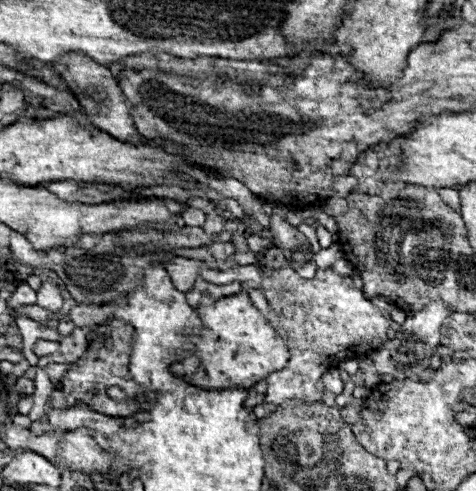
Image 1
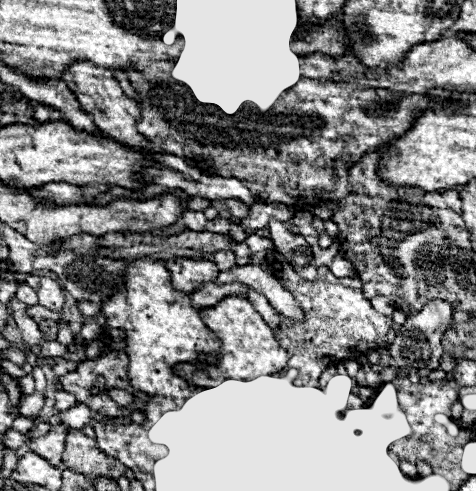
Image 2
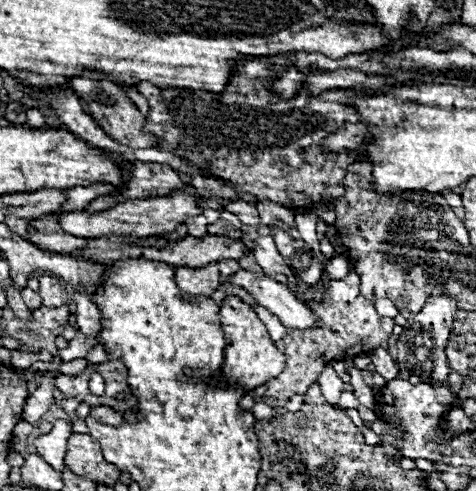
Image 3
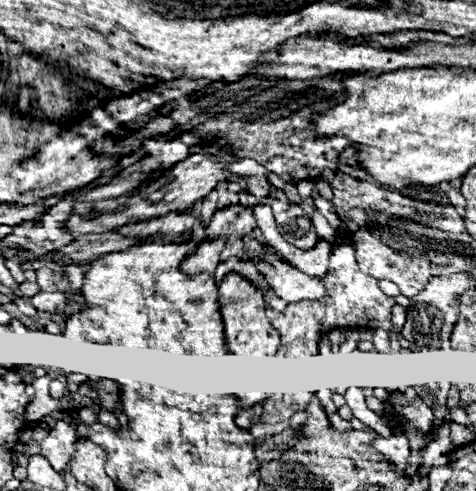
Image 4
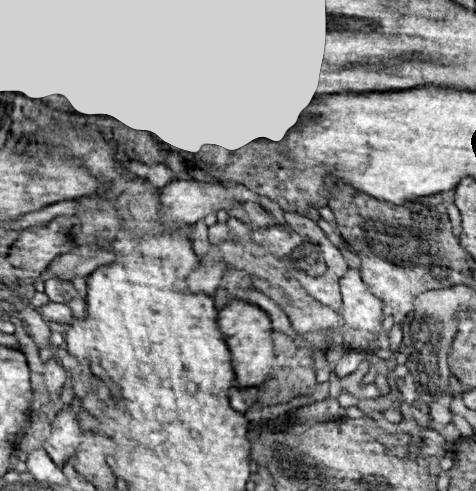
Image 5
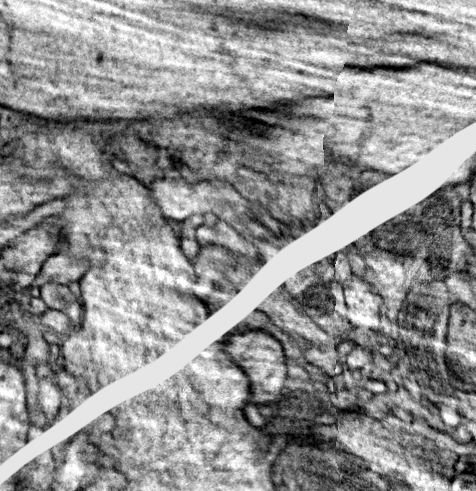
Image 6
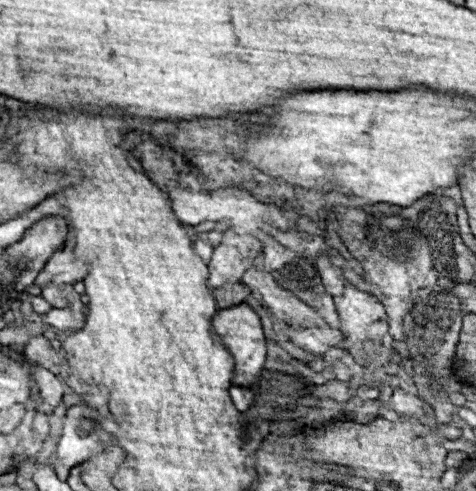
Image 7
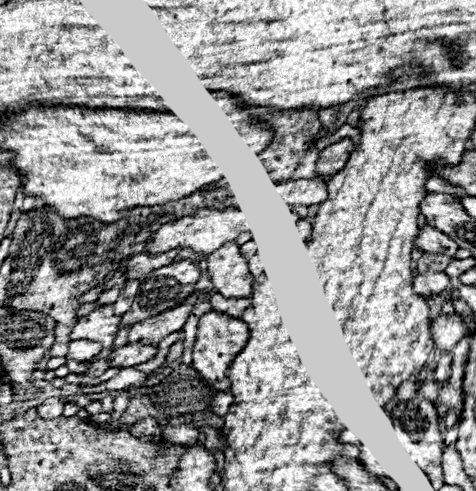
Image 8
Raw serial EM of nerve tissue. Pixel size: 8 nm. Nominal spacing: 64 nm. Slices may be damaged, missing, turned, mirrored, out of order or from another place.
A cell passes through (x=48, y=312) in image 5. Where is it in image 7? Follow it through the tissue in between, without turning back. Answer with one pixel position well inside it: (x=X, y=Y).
(x=62, y=319)

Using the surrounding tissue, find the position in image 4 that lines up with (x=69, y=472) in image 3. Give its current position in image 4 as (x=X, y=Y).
(x=69, y=474)

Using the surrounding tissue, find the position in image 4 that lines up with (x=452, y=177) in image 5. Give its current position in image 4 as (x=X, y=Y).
(x=459, y=166)

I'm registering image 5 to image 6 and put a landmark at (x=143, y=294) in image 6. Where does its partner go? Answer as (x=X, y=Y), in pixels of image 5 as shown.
(x=152, y=295)

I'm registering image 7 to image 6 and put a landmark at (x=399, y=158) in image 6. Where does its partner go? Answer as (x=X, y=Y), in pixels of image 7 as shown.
(x=405, y=188)

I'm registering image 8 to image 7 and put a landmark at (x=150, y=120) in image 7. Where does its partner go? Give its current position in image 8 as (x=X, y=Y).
(x=344, y=107)

